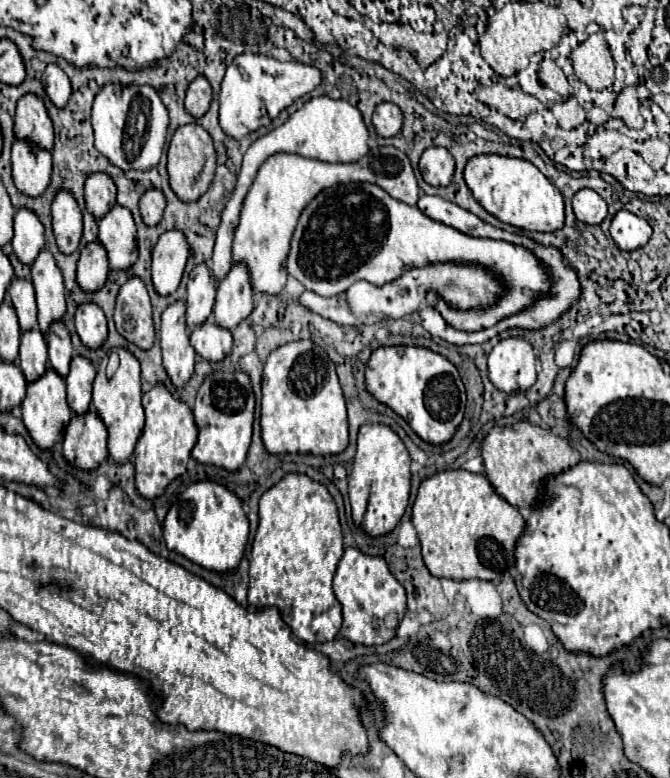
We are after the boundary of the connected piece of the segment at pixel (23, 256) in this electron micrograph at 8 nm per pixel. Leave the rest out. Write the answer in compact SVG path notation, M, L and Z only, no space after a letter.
M20 207L14 215L12 247L16 257L28 265L44 247L44 225L40 223L38 215L28 207Z

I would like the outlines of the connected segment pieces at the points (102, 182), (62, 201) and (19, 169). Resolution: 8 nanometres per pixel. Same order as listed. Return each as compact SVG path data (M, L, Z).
M96 171L88 175L86 179L86 207L90 213L100 219L104 213L116 203L116 183L110 175L104 175L104 171Z
M60 187L52 201L52 227L62 253L78 249L82 237L82 211L66 187Z
M16 139L12 145L12 177L16 187L30 197L38 197L50 183L52 153L28 143L28 139Z

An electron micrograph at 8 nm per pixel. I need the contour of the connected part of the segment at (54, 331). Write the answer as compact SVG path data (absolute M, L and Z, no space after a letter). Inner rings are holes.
M64 321L52 323L52 327L48 329L48 335L46 335L46 341L48 341L48 359L50 359L50 365L62 377L66 377L68 371L70 371L72 341L70 341L68 329L64 327Z

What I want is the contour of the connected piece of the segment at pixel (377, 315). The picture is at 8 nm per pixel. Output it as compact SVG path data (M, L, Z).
M356 281L348 291L334 297L304 291L300 305L340 325L370 325L388 319L388 285L376 287L368 281Z

